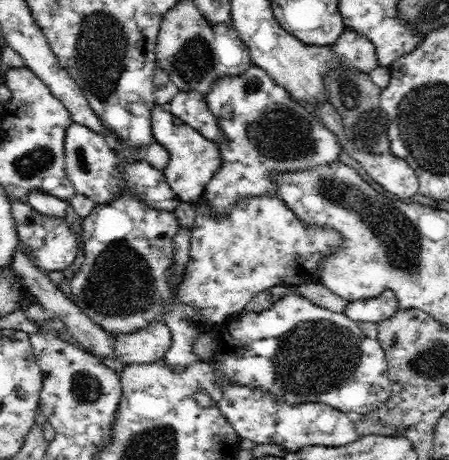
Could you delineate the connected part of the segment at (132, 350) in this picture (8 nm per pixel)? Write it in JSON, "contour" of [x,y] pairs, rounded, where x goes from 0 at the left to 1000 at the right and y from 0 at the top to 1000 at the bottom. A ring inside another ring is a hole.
{"contour":[[[363,696],[339,698],[323,715],[307,715],[296,724],[245,726],[256,770],[261,770],[261,787],[272,793],[345,789],[345,785],[365,780],[383,748],[381,717]]]}

